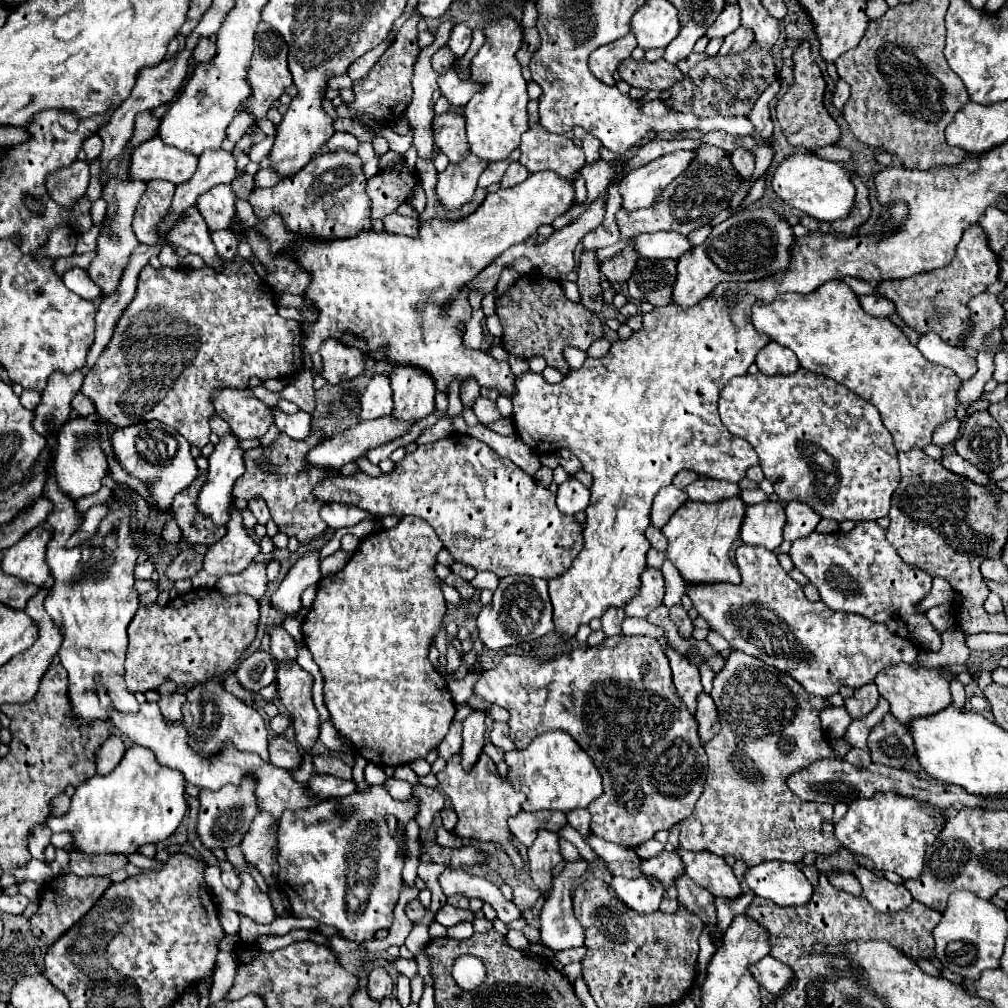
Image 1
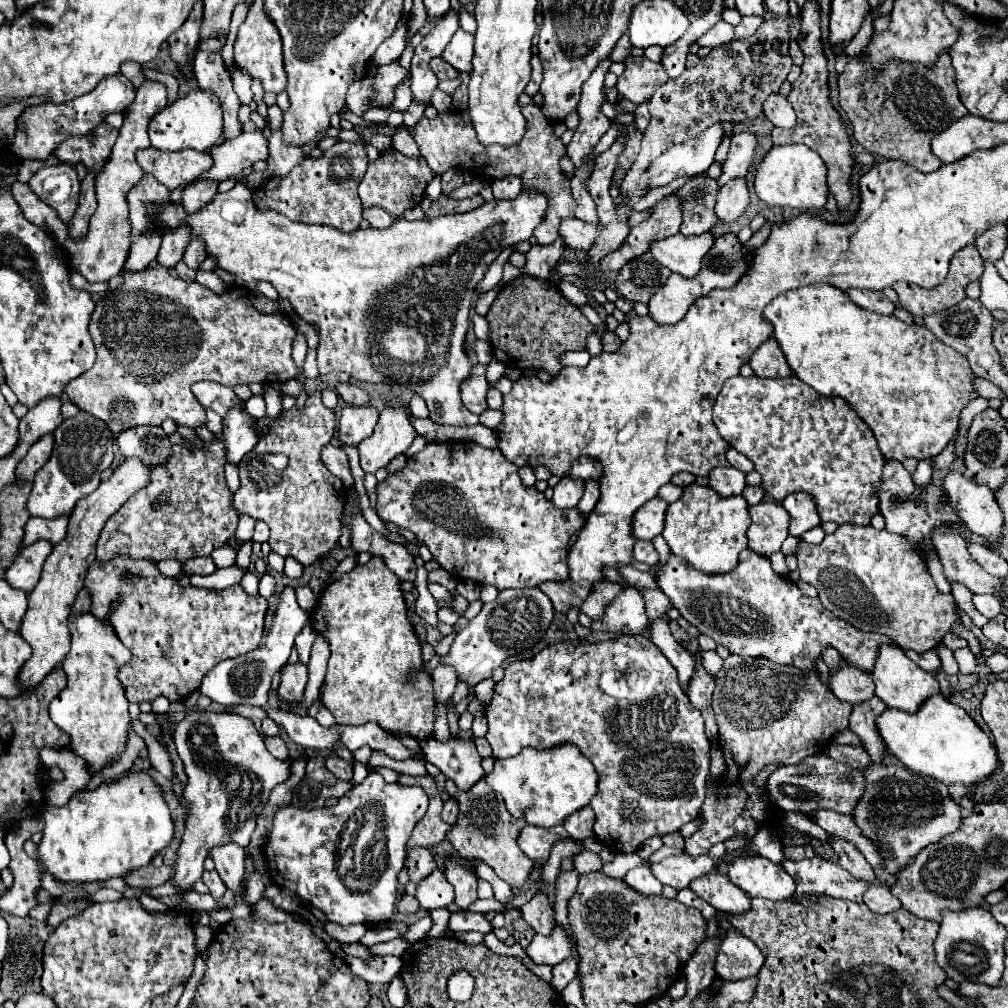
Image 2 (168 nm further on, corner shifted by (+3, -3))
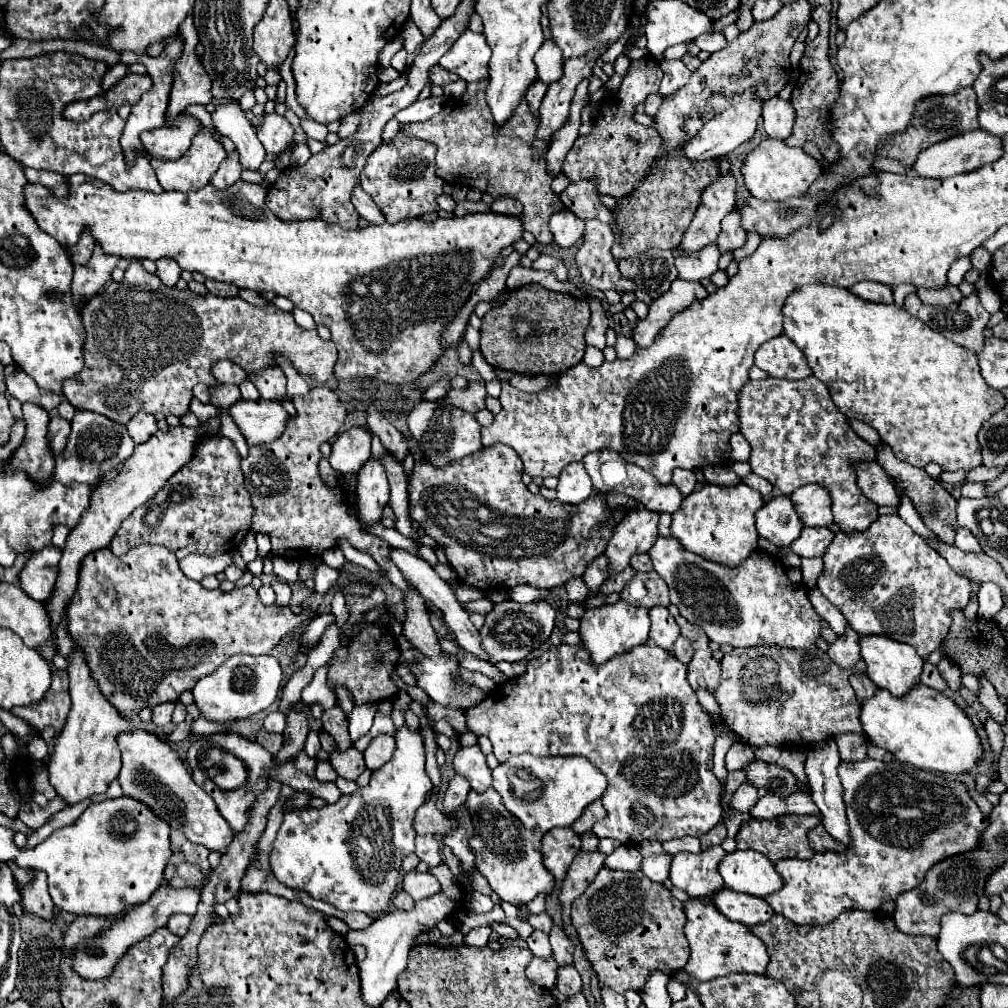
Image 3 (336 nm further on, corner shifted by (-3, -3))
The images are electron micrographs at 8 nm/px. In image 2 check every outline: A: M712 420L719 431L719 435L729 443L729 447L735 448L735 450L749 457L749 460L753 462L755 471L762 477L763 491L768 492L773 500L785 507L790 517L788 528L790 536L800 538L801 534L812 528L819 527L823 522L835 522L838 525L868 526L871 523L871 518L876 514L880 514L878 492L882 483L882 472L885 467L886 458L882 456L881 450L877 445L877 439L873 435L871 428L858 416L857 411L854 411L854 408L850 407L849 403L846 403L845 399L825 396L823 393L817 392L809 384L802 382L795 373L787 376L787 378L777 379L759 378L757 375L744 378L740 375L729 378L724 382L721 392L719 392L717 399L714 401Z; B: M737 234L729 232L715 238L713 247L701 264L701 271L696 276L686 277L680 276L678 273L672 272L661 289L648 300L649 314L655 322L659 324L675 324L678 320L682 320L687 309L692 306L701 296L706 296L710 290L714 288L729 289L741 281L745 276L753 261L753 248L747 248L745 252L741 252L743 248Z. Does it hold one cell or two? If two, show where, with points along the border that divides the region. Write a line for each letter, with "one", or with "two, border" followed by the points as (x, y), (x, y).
A: two, border (779, 502), (794, 491), (804, 491), (814, 502), (822, 522)
B: one

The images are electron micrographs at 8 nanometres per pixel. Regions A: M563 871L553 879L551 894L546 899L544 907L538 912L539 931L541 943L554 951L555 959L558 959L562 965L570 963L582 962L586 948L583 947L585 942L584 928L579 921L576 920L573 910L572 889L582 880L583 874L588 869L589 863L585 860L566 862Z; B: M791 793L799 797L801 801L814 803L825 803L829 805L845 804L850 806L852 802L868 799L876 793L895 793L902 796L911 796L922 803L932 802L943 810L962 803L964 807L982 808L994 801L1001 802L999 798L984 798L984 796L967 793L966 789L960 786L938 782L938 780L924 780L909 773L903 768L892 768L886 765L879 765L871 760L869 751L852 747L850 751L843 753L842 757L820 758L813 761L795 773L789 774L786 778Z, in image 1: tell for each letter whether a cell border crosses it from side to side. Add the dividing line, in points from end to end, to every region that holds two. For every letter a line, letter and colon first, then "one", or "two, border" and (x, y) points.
A: two, border (582, 947), (565, 948), (555, 952)
B: two, border (842, 757), (856, 766), (867, 765), (872, 762)

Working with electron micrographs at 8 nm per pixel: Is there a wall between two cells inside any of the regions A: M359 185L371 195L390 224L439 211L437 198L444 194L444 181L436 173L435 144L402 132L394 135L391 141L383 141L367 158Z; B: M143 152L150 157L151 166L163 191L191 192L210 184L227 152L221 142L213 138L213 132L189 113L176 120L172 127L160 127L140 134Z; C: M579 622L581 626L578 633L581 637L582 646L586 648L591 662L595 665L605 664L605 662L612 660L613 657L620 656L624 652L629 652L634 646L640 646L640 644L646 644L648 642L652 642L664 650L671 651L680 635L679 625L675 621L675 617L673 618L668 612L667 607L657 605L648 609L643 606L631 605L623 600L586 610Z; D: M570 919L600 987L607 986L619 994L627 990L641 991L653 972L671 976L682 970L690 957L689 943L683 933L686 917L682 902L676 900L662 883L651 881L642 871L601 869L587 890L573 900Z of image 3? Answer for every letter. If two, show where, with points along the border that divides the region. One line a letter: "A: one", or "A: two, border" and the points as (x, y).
A: one
B: two, border (202, 125), (191, 139), (188, 149), (176, 159), (151, 158)
C: two, border (648, 609), (649, 625), (649, 641)
D: one

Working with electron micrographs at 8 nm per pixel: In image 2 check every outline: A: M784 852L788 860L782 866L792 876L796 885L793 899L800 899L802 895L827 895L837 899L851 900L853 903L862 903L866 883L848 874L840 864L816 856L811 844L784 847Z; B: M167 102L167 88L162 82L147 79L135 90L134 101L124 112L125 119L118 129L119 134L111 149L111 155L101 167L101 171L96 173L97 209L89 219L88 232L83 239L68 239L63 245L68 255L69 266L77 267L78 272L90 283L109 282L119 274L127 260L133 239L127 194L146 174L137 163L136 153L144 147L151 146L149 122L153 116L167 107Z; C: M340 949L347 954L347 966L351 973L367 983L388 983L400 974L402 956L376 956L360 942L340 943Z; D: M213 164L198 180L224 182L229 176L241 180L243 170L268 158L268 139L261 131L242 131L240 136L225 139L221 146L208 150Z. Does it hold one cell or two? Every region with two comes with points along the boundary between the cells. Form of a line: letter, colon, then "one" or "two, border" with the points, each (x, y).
A: two, border (815, 856), (799, 860), (788, 860)
B: one
C: two, border (348, 956), (360, 959), (375, 957)
D: one

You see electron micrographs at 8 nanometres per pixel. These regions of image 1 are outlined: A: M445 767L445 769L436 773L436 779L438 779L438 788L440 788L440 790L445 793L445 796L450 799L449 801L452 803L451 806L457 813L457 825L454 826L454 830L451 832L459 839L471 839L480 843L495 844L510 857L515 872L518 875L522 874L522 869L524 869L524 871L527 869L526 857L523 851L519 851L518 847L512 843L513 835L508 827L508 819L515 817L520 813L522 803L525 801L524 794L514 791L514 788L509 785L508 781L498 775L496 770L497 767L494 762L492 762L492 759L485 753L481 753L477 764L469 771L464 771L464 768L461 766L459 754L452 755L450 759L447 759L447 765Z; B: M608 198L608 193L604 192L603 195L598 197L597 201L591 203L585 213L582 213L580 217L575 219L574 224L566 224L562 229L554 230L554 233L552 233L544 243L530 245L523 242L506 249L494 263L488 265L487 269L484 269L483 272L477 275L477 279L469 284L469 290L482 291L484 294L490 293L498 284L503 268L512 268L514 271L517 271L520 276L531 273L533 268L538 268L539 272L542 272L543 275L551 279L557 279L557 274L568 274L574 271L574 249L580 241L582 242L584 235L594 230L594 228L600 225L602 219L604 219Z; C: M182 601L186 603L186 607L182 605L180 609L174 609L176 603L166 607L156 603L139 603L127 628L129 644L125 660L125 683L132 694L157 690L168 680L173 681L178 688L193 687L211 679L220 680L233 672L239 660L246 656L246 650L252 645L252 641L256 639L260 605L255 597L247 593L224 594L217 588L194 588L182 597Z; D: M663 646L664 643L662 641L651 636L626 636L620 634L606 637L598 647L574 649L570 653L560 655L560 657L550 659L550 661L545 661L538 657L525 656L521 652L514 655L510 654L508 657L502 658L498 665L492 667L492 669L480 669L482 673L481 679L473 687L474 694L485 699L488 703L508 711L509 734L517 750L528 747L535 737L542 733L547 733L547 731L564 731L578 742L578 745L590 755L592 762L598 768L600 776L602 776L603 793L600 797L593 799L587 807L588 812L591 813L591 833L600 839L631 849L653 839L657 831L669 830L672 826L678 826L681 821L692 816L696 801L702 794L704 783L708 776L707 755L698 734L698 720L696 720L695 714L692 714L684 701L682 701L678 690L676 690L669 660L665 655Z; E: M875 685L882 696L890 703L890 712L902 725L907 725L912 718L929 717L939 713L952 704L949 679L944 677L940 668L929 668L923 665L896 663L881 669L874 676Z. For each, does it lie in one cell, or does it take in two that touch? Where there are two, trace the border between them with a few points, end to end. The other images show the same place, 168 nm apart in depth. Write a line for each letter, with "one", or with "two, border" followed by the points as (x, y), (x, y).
A: one
B: one
C: one
D: one
E: one

